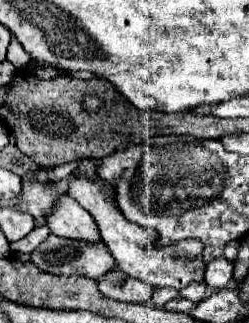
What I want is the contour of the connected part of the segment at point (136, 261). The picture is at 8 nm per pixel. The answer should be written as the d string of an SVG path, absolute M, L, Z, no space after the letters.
M73 174L67 194L71 198L75 198L85 210L89 210L89 214L95 218L95 222L101 230L103 242L107 244L109 252L113 254L113 258L117 262L117 268L125 270L129 276L139 278L139 280L151 284L153 288L167 286L167 288L175 288L175 290L183 290L193 280L203 282L205 264L201 264L201 260L197 260L197 256L201 256L201 250L203 250L203 244L199 240L185 240L185 242L181 240L181 242L173 244L173 248L147 248L151 244L157 244L157 232L129 222L123 216L123 212L117 208L115 196L107 192L107 186L99 178L89 178L85 174Z

